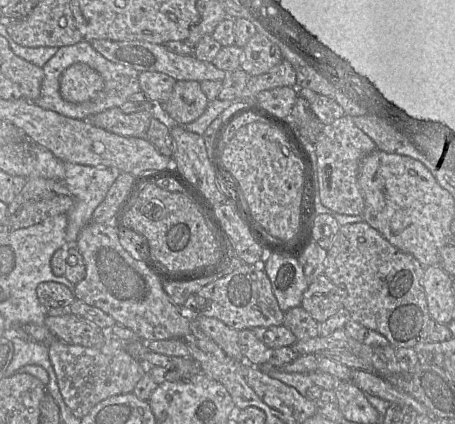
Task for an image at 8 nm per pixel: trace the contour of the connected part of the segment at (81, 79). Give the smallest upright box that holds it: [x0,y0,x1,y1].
[59,63,103,103]

